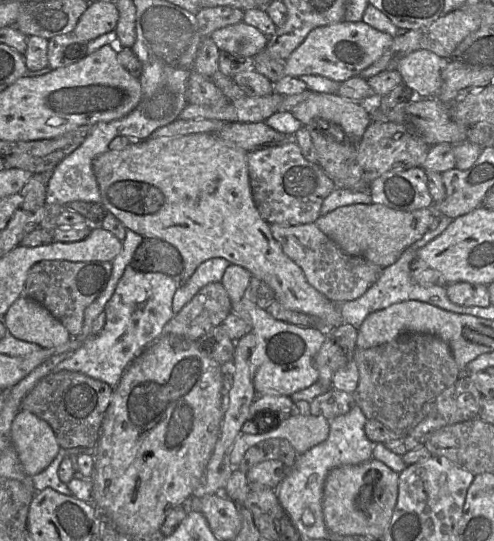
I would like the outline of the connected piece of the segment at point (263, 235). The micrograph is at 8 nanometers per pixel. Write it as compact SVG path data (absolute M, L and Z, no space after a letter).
M197 133L185 136L172 137L157 137L148 138L142 141L132 141L126 148L122 150L108 150L105 153L97 156L93 160L93 171L96 176L98 187L101 195L101 203L106 210L114 215L126 229L132 230L141 235L143 238L152 238L158 241L167 242L171 255L176 257L176 268L179 270L181 261L184 261L183 266L183 284L184 285L190 277L194 274L197 267L204 261L211 258L223 258L231 264L239 265L250 272L250 274L268 284L274 291L274 299L279 302L284 308L299 311L310 315L316 319L314 326L324 334L328 331L341 326L345 323L339 311L339 304L329 300L326 296L318 292L312 287L302 271L302 269L291 260L283 251L278 242L273 238L270 232L270 224L268 224L258 212L250 187L250 178L247 164L247 153L232 144L220 139L217 134Z

